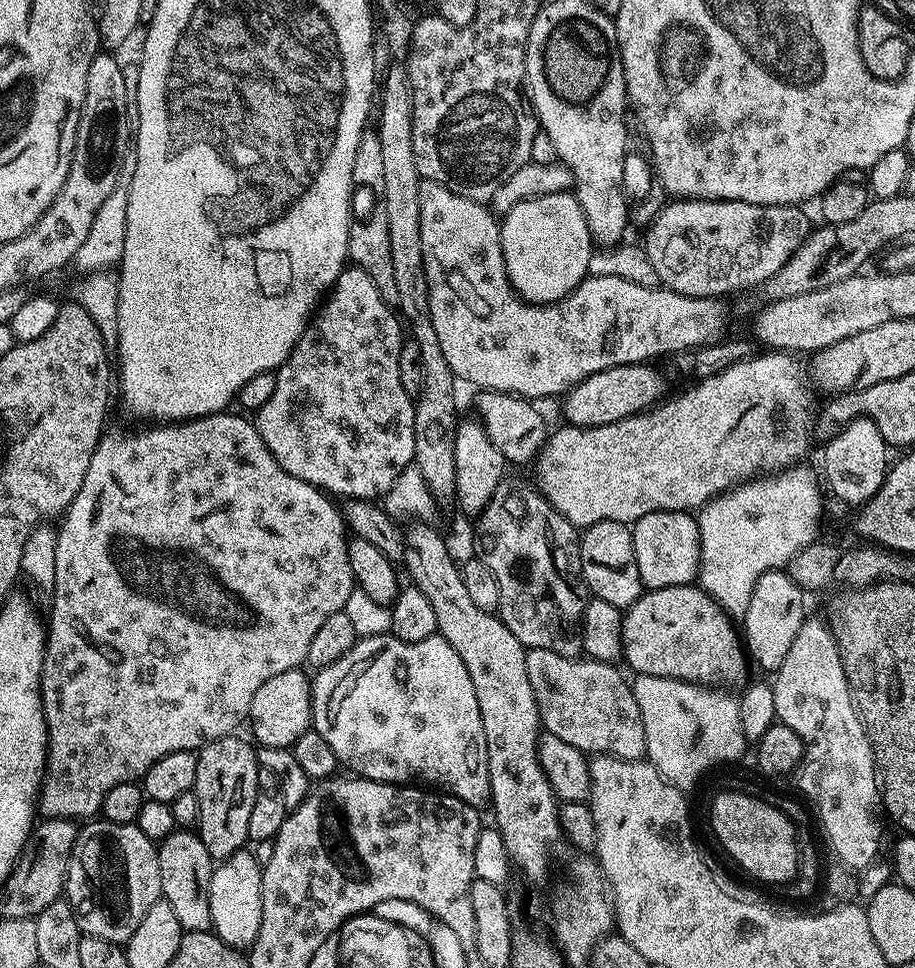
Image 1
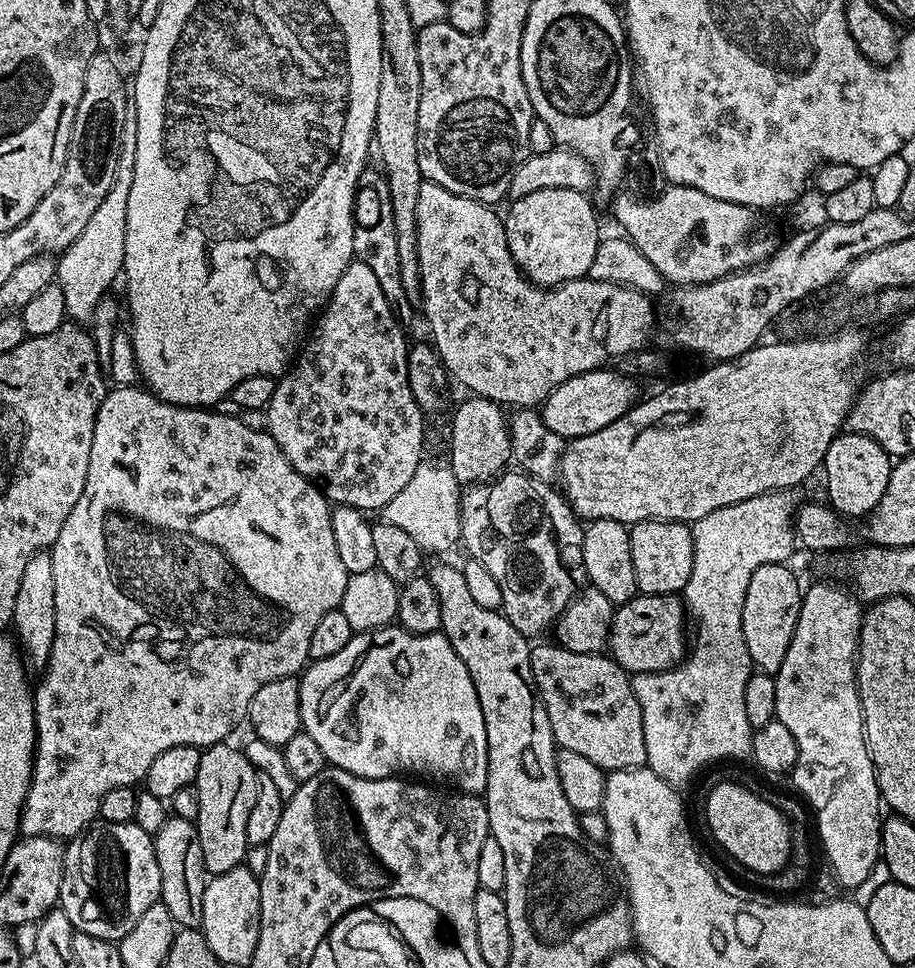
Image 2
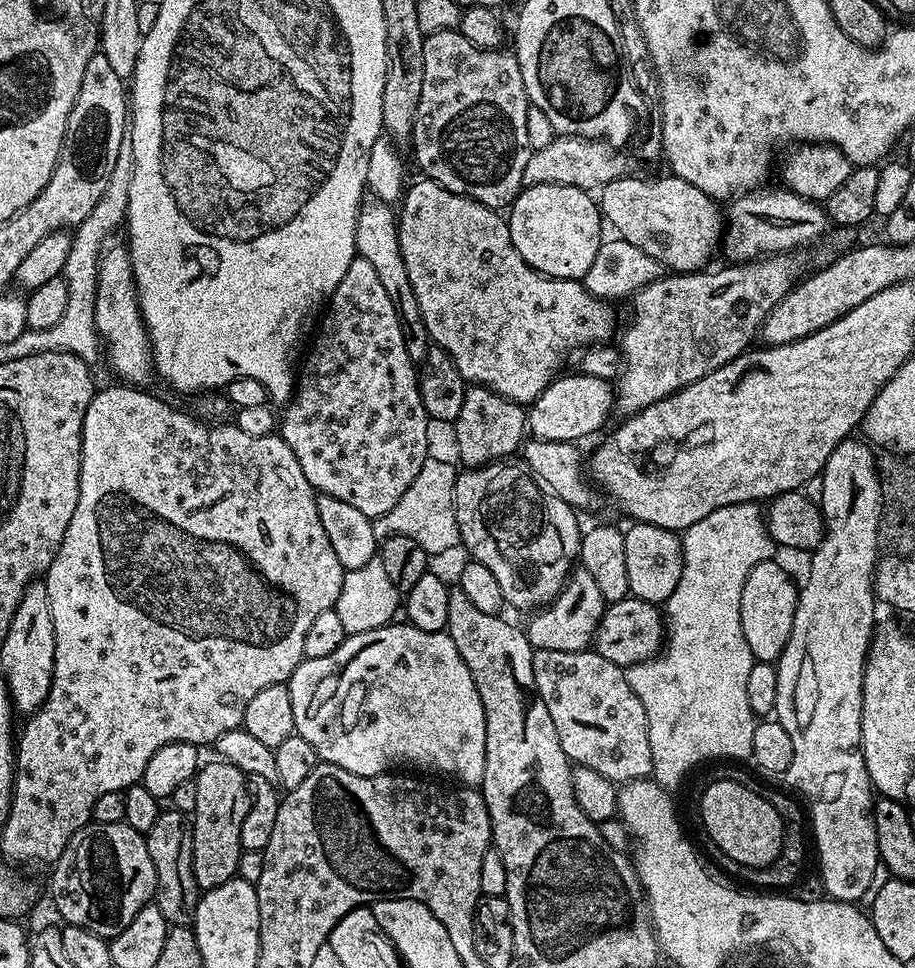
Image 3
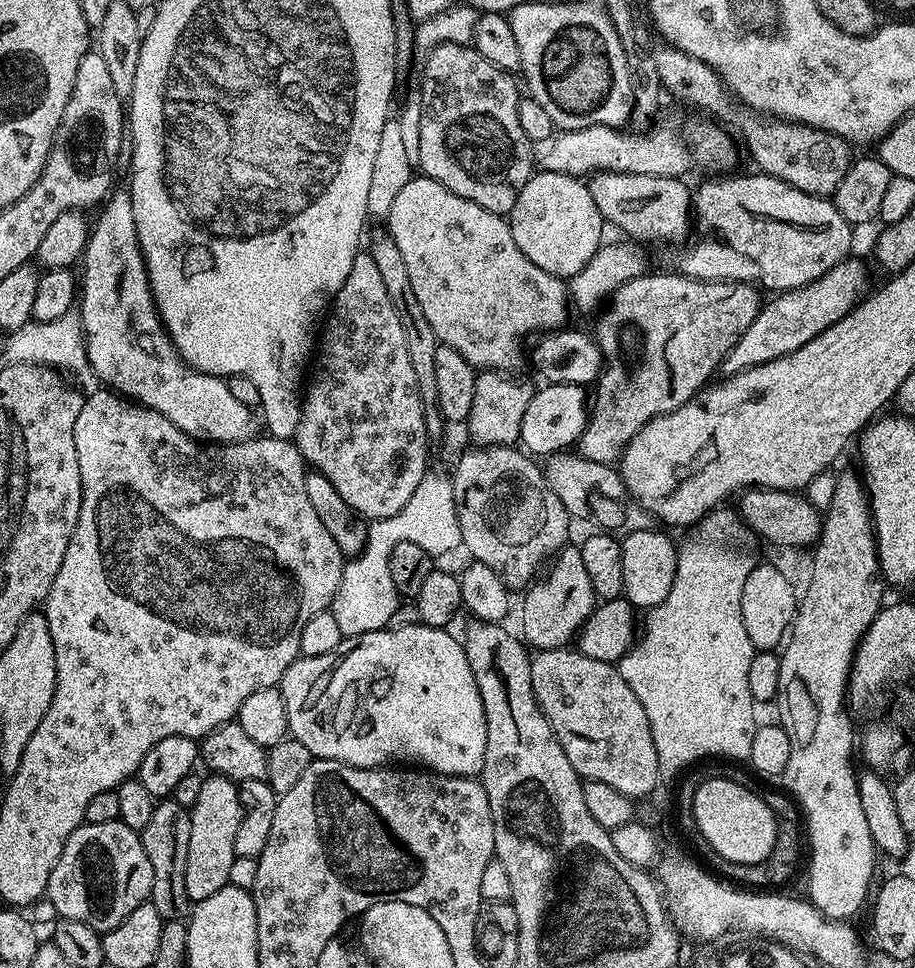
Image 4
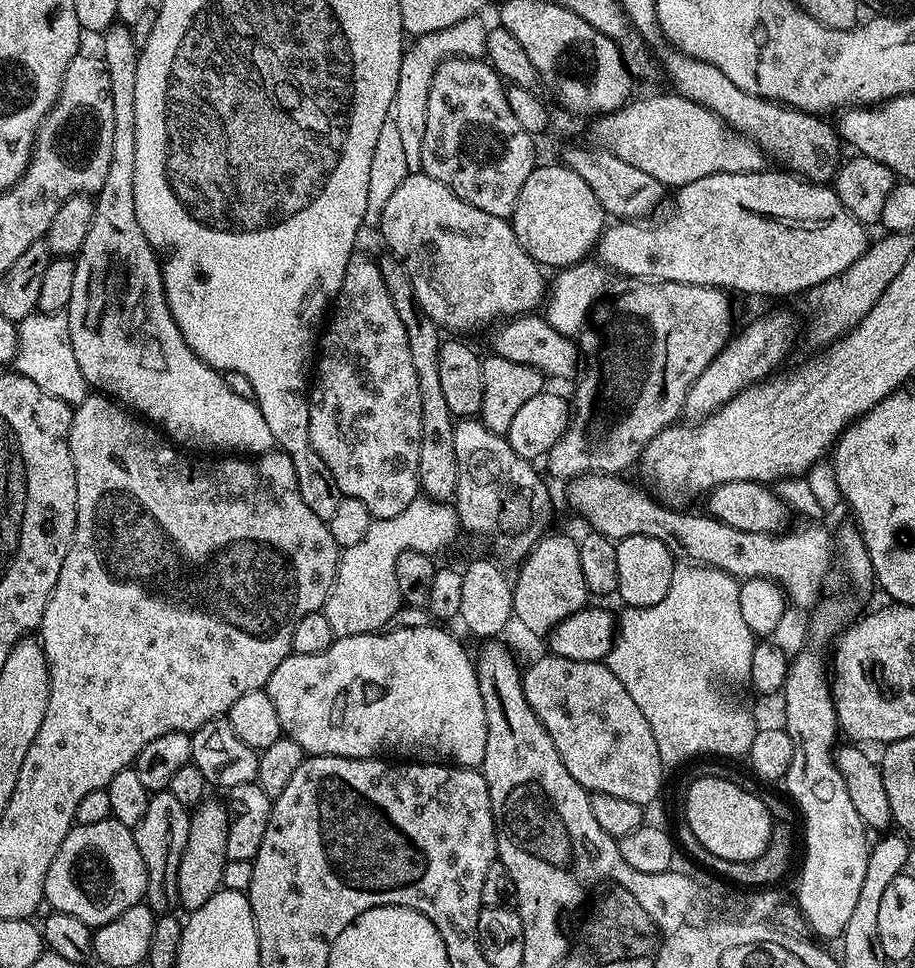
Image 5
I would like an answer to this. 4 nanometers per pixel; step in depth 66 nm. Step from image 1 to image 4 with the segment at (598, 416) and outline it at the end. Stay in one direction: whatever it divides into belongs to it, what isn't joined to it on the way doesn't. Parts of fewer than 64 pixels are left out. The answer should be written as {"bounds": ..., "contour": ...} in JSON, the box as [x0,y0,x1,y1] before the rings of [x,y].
{"bounds":[519,383,590,458],"contour":[[[545,383],[543,387],[533,391],[530,406],[526,406],[526,414],[522,414],[519,439],[523,451],[536,458],[547,458],[555,452],[571,449],[579,441],[590,411],[589,397],[584,397],[585,389],[581,385]]]}

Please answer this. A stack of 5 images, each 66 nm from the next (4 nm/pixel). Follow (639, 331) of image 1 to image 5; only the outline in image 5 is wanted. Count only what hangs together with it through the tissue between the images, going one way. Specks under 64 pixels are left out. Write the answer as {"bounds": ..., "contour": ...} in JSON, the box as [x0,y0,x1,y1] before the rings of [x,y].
{"bounds":[378,171,545,334],"contour":[[[423,171],[408,175],[391,195],[382,210],[378,232],[388,243],[387,251],[406,266],[418,306],[441,330],[449,328],[452,334],[472,332],[483,324],[492,326],[505,318],[535,313],[545,303],[545,269],[526,254],[511,223],[503,216],[470,206],[454,190]]]}

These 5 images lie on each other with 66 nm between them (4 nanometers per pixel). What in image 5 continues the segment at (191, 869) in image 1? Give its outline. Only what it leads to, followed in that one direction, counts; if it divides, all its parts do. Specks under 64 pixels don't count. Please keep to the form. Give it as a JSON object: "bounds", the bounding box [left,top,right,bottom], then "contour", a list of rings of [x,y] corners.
{"bounds":[136,791,190,914],"contour":[[[168,791],[153,792],[149,795],[146,815],[136,827],[138,854],[142,854],[142,862],[146,866],[148,891],[146,903],[157,914],[168,914],[177,903],[178,862],[182,862],[182,850],[186,850],[186,834],[190,834],[190,810],[174,798]]]}

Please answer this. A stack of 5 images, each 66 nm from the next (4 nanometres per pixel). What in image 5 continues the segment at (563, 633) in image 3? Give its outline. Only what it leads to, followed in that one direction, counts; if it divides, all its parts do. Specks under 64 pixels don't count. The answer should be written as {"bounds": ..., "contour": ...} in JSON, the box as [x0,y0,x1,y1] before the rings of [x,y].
{"bounds":[512,534,590,638],"contour":[[[545,534],[536,541],[536,545],[528,552],[528,555],[519,561],[516,576],[514,572],[514,583],[512,585],[512,593],[514,594],[514,606],[512,607],[512,615],[515,623],[521,624],[528,632],[533,632],[536,636],[541,638],[547,637],[552,629],[557,628],[563,620],[570,618],[570,614],[578,614],[578,610],[582,610],[589,603],[590,593],[586,586],[586,578],[582,578],[582,562],[578,562],[578,550],[580,549],[579,543],[575,539],[571,540],[568,536],[552,536],[553,534]]]}

